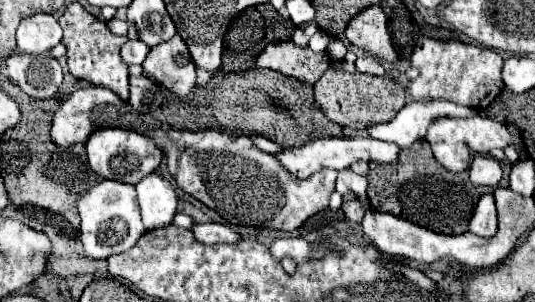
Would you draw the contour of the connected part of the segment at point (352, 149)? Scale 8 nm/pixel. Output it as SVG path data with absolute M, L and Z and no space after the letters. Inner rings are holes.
M324 137L324 139L314 139L302 147L288 147L282 149L280 153L276 153L276 159L298 179L306 179L312 173L330 167L330 169L346 169L350 167L354 161L374 161L374 163L394 163L400 155L400 147L396 143L386 143L380 139L372 139L372 137Z

